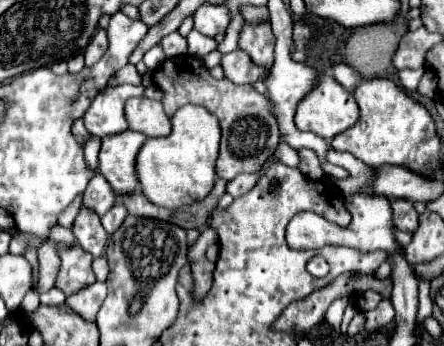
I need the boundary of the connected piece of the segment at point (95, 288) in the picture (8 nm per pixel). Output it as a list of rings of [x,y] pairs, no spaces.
[[[94,282],[88,288],[82,288],[80,292],[74,292],[72,296],[68,296],[66,304],[86,320],[94,320],[104,298],[106,298],[106,284]]]

